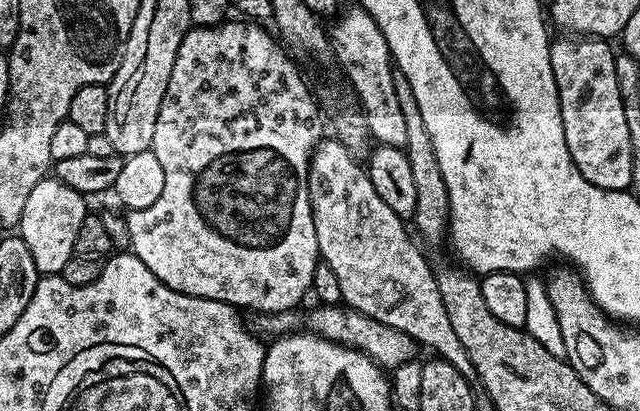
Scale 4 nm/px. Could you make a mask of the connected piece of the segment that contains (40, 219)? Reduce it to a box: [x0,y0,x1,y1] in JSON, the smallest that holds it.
[19,178,87,274]

